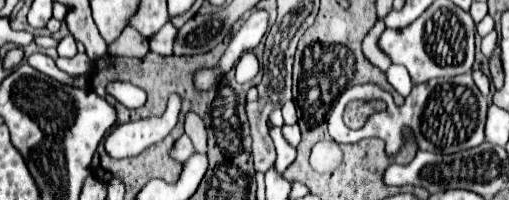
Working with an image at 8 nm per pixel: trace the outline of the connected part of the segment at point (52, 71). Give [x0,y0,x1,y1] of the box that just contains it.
[26,52,82,86]

